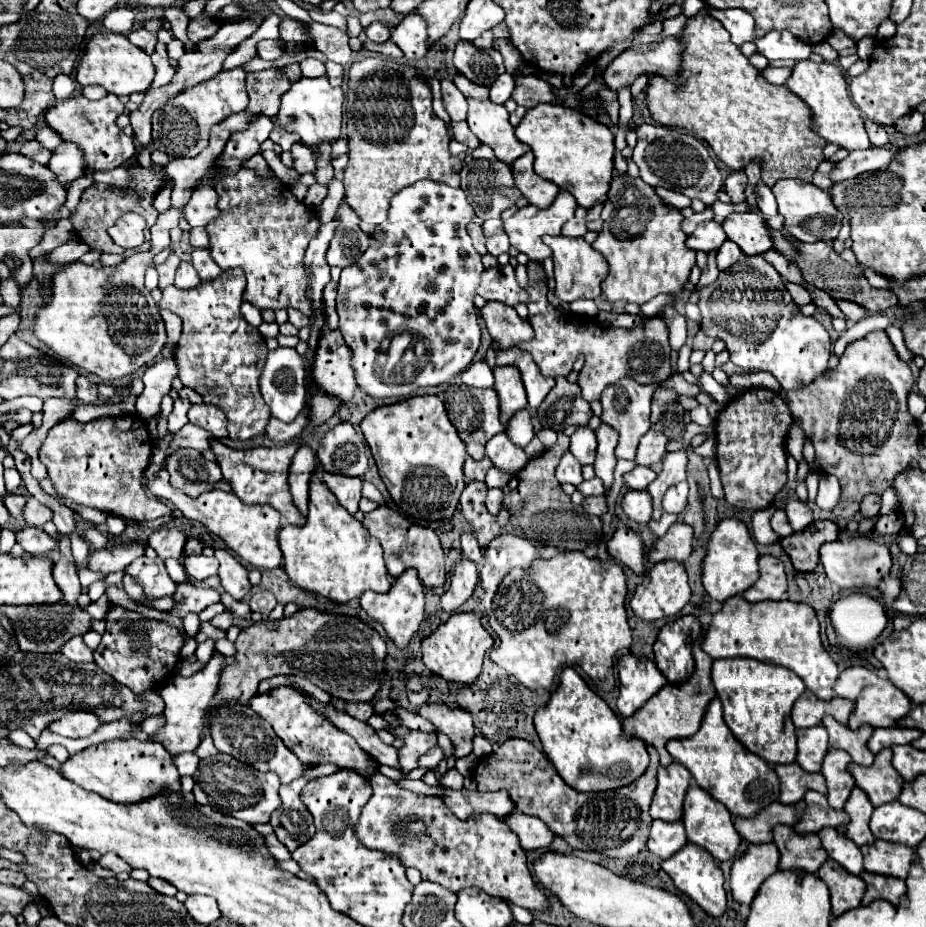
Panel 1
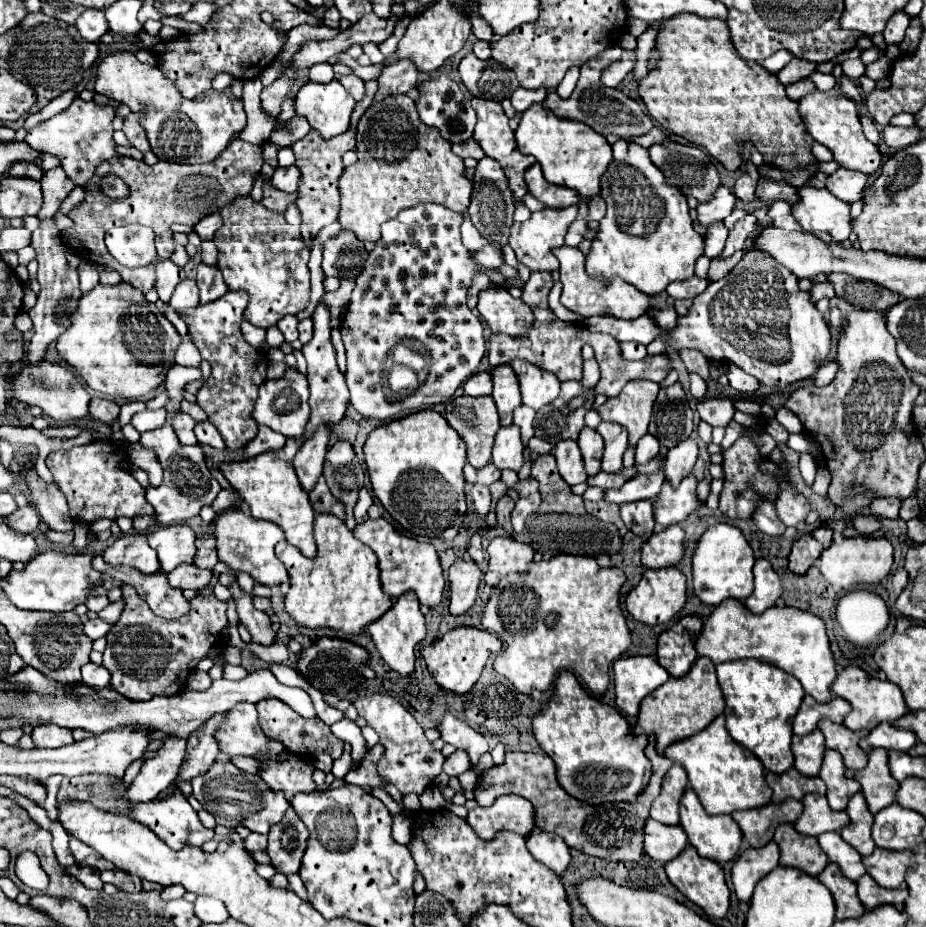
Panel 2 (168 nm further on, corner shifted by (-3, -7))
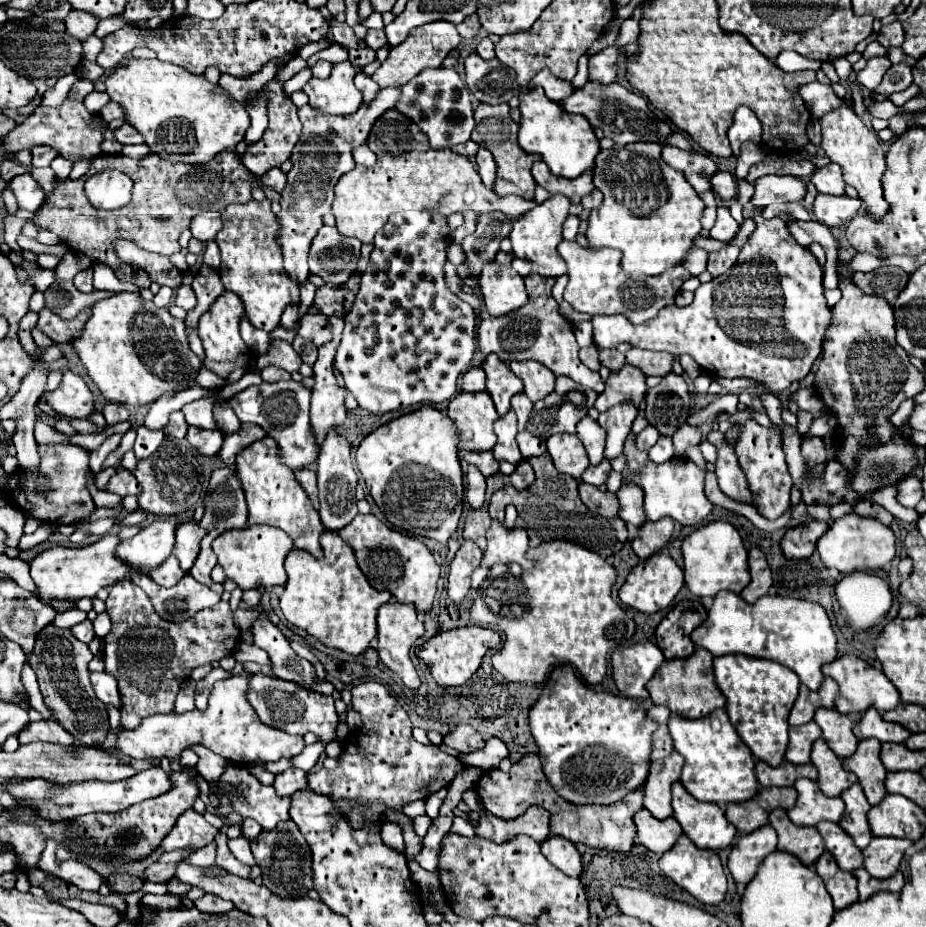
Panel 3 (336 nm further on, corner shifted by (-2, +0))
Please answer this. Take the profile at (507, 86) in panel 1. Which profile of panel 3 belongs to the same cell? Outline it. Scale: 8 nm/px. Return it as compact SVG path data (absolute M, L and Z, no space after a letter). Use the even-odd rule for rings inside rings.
M542 69L542 71L530 81L530 89L536 87L536 85L544 87L546 97L548 97L550 101L556 101L556 103L564 101L564 99L570 95L570 89L574 89L574 85L572 85L570 81L564 81L564 79L560 79L560 77L554 77L548 69Z

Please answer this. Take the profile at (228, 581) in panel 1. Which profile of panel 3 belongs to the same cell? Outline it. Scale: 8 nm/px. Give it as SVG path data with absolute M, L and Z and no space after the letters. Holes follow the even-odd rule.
M260 615L254 625L252 625L252 633L254 633L254 645L258 645L260 649L264 649L270 657L270 669L276 677L286 679L286 681L294 681L298 685L306 685L312 691L318 691L322 695L332 695L334 685L320 679L314 671L314 667L308 661L302 661L294 649L290 647L288 639L282 635L282 631L272 625L266 615Z

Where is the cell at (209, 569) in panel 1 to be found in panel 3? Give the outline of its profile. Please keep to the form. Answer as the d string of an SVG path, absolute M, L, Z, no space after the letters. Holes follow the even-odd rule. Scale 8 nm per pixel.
M170 555L162 565L158 565L158 569L152 569L148 573L148 577L162 587L172 587L174 583L178 583L184 577L184 571L180 569L178 559L174 555Z

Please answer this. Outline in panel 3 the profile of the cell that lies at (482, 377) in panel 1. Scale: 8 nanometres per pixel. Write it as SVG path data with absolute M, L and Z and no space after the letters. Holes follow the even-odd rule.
M472 367L464 373L462 377L462 391L468 393L478 393L486 389L486 375L482 371L482 367Z

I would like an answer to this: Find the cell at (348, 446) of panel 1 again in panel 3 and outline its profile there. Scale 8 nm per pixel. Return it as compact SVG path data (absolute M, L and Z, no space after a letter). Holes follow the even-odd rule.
M334 428L331 430L326 435L322 447L320 447L320 457L316 461L316 467L318 467L316 469L316 475L318 475L320 519L326 525L326 529L340 531L358 513L358 509L356 509L356 495L354 495L356 493L356 485L358 485L358 477L356 477L356 467L352 463L350 443L346 441L346 437L338 435Z

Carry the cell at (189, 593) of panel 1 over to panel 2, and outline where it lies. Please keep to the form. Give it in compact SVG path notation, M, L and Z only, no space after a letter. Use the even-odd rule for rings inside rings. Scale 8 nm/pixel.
M127 584L123 586L123 598L127 600L125 610L119 622L109 630L107 648L103 652L103 666L111 672L111 688L131 700L149 700L153 696L173 696L181 692L187 684L187 674L195 670L197 662L207 656L207 650L211 646L219 644L219 634L227 624L227 604L219 602L213 594L197 596L189 600L191 612L187 612L187 616L181 616L179 620L163 620L155 616L151 608L147 608L147 604L143 604L143 600L137 596L135 588L129 588Z

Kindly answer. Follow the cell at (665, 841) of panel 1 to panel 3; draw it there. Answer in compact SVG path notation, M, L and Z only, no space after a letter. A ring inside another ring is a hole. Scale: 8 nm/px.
M642 809L634 815L634 823L638 827L640 843L646 849L650 849L652 853L658 853L658 855L672 849L676 839L682 835L682 827L678 825L678 821L674 821L674 817L658 821L646 809Z

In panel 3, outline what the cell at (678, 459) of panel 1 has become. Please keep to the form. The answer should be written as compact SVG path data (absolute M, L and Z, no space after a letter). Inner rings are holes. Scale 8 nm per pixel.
M682 425L682 429L678 429L674 435L674 447L676 447L676 455L684 455L684 451L692 445L698 445L702 439L702 429L692 427L692 425Z

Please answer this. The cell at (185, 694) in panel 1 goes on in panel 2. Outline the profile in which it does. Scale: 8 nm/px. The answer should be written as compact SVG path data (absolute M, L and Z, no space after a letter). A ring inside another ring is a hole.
M177 736L163 738L163 744L155 750L155 756L143 762L141 772L131 782L125 798L131 802L147 802L157 798L157 794L163 792L179 774L183 756L187 756L185 740L179 740Z

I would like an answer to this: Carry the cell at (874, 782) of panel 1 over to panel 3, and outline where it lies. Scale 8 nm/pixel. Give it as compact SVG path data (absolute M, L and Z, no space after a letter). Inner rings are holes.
M862 739L854 755L844 759L842 763L844 763L844 769L852 771L858 777L858 783L862 785L868 803L878 805L886 795L886 789L884 789L886 769L880 761L880 741Z

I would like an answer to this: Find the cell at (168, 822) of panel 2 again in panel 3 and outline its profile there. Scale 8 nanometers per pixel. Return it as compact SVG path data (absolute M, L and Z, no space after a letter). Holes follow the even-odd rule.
M188 809L182 813L174 825L174 829L164 837L162 849L174 851L174 849L200 849L204 845L210 845L214 841L214 835L218 833L216 827L212 827L200 813L194 809Z

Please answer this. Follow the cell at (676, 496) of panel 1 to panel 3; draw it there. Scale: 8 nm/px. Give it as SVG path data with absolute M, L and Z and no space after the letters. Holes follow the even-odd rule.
M630 433L628 439L626 439L626 445L624 445L624 453L622 453L626 457L626 467L622 471L622 477L624 477L624 481L632 481L638 487L642 487L642 491L644 491L644 511L646 511L646 517L650 521L658 521L660 517L668 515L674 521L678 521L680 525L684 525L684 527L698 527L702 523L702 519L712 511L712 503L704 495L704 475L706 475L706 471L700 469L698 465L694 465L688 457L674 457L674 459L662 463L662 465L654 465L650 461L650 457L648 457L646 451L638 451L636 449L634 441L636 441L636 435Z

